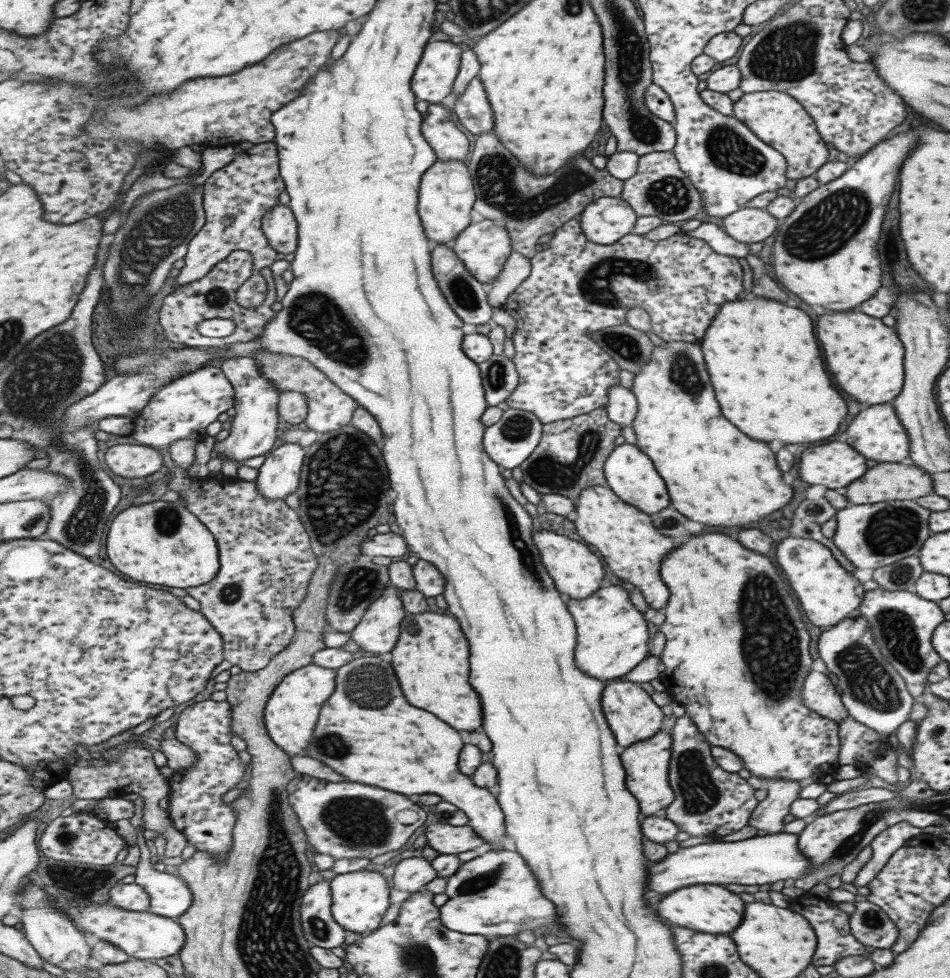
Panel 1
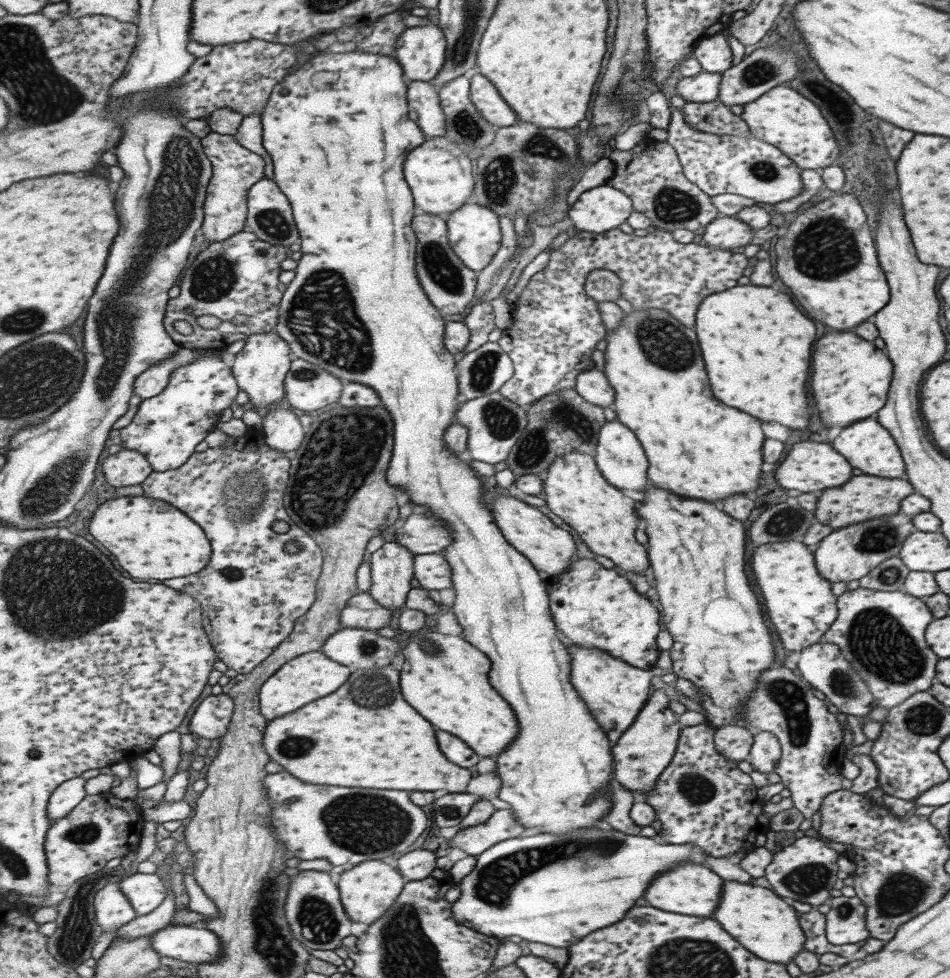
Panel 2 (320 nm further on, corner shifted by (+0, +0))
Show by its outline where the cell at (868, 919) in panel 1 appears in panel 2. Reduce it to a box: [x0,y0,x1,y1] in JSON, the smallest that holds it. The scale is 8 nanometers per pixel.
[824,894,869,945]

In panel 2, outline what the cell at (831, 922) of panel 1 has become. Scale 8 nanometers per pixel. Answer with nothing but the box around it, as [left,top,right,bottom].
[798,908,859,956]

